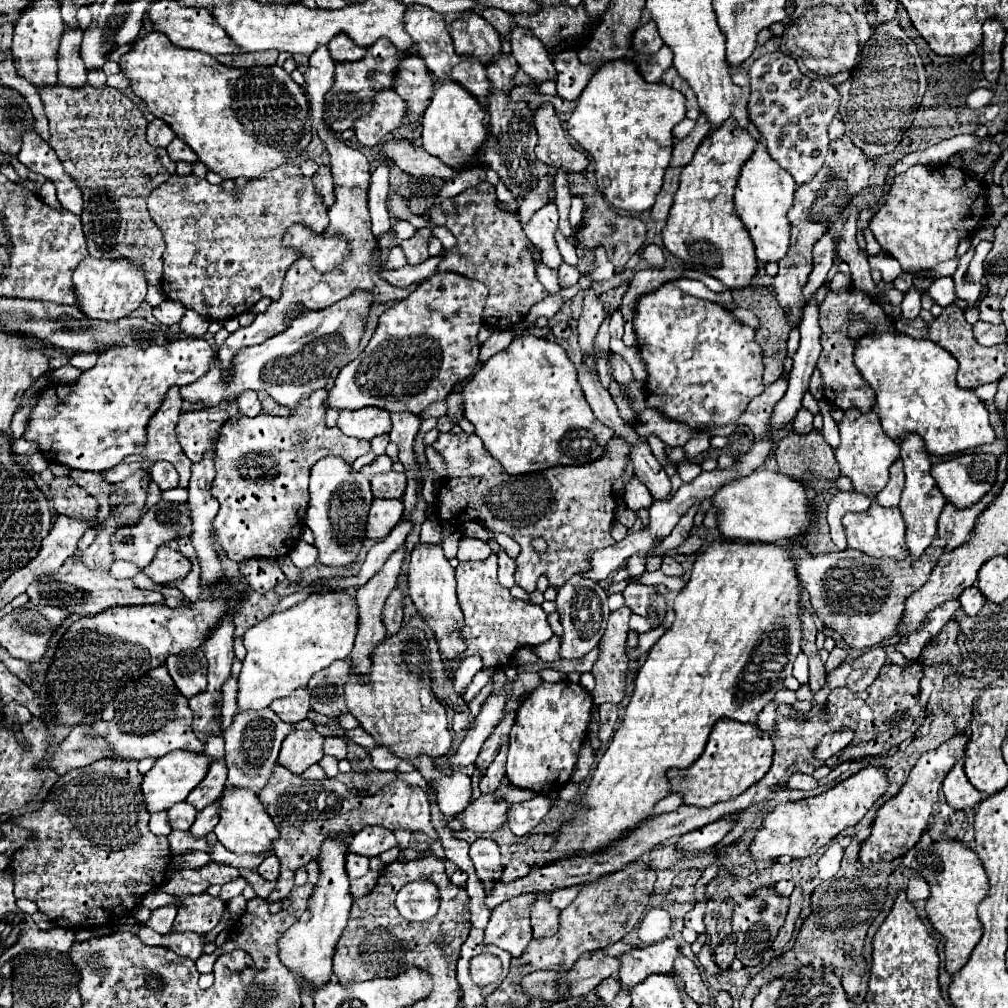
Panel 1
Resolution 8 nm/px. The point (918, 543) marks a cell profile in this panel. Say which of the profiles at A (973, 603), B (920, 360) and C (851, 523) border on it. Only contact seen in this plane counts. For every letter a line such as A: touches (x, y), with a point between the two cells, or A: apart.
A: apart
B: touches (922, 440)
C: touches (905, 529)

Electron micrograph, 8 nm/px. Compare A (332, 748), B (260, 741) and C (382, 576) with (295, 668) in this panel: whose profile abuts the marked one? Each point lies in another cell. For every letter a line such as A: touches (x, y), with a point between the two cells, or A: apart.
A: apart
B: touches (253, 710)
C: touches (357, 626)

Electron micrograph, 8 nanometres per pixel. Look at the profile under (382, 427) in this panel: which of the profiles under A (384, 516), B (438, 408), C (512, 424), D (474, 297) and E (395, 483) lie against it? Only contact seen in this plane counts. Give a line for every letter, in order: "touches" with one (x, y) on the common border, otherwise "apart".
A: apart
B: apart
C: apart
D: touches (366, 407)
E: apart

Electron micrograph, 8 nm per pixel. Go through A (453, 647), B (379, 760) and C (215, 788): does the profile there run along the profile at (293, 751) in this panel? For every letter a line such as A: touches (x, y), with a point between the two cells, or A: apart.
A: apart
B: apart
C: apart

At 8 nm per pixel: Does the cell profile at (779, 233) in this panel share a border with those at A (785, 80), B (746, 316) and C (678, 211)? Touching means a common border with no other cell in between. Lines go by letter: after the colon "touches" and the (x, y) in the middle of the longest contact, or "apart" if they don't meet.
A: touches (777, 162)
B: apart
C: touches (734, 205)

